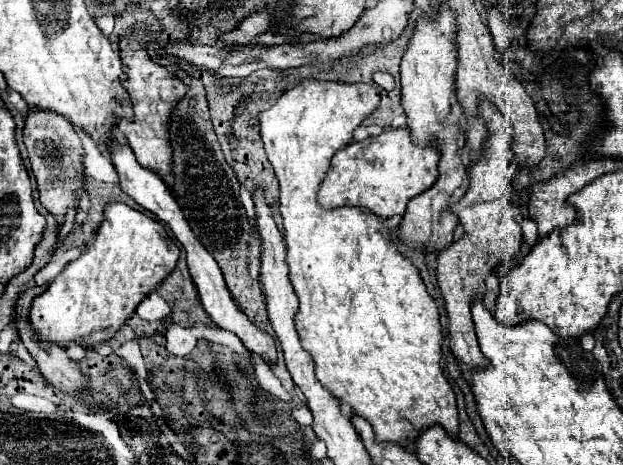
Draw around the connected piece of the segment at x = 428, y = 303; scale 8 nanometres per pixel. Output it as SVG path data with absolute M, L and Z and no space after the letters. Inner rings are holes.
M303 81L299 87L285 91L271 109L259 113L267 159L281 185L279 209L285 229L289 279L299 297L295 325L303 349L315 359L319 383L331 391L339 405L347 405L353 415L363 417L373 427L375 441L413 443L419 431L431 425L441 425L449 437L457 439L455 393L439 367L443 343L439 309L427 293L419 271L397 251L389 231L383 227L383 219L373 211L363 207L337 207L327 211L317 203L319 181L323 181L331 157L349 145L353 131L377 105L379 91L375 85Z

